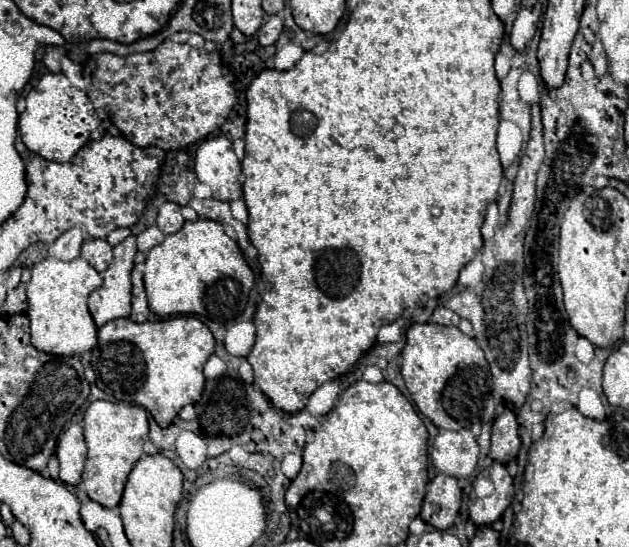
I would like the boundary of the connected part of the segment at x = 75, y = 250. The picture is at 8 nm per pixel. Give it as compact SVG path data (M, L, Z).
M77 226L65 230L65 234L61 234L53 244L49 244L51 256L59 258L59 260L75 260L81 256L81 244L85 240L85 232Z

